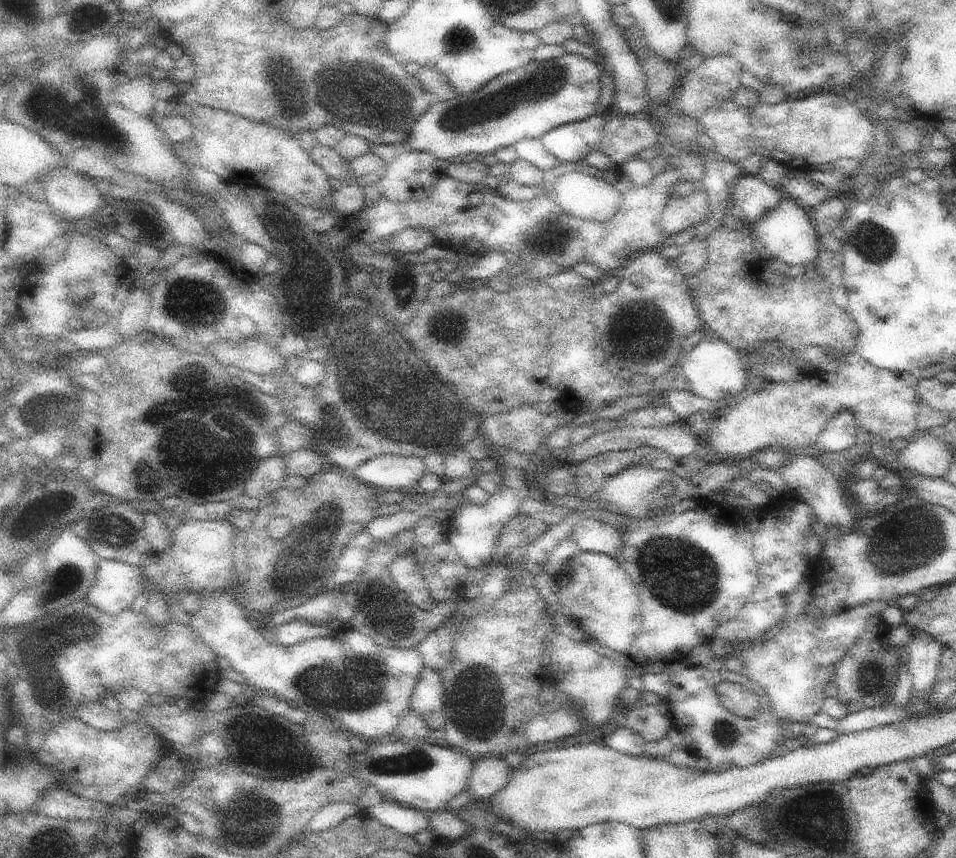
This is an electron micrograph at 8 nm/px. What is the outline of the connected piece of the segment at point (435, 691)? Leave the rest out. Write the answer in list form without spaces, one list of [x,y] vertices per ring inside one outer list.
[[[425,666],[413,694],[411,709],[424,717],[430,729],[444,728],[447,719],[444,710],[444,693],[443,674],[438,669]]]

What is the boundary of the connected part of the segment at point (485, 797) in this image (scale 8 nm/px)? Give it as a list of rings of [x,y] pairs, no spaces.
[[[475,757],[470,771],[469,789],[478,803],[488,802],[508,784],[513,769],[502,757]]]

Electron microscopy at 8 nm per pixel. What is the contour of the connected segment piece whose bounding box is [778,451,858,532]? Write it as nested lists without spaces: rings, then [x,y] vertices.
[[[793,451],[792,458],[787,465],[778,469],[783,480],[788,483],[792,492],[801,496],[805,503],[813,510],[815,516],[828,527],[840,527],[850,532],[856,524],[858,513],[846,501],[846,493],[840,488],[836,477],[826,470],[815,457],[804,456],[800,451]]]

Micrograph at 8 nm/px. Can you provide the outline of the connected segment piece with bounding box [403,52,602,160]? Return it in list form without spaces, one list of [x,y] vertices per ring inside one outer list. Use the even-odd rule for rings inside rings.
[[[565,52],[561,57],[549,61],[533,60],[524,68],[498,75],[474,94],[457,95],[452,100],[438,101],[430,105],[428,110],[420,115],[419,120],[416,119],[416,122],[412,123],[403,147],[407,151],[430,153],[444,160],[454,156],[467,159],[468,156],[481,158],[487,154],[494,154],[498,149],[508,145],[514,146],[522,139],[539,139],[560,125],[578,122],[598,114],[598,98],[602,86],[600,79],[598,66],[592,59],[584,58],[580,54]]]

